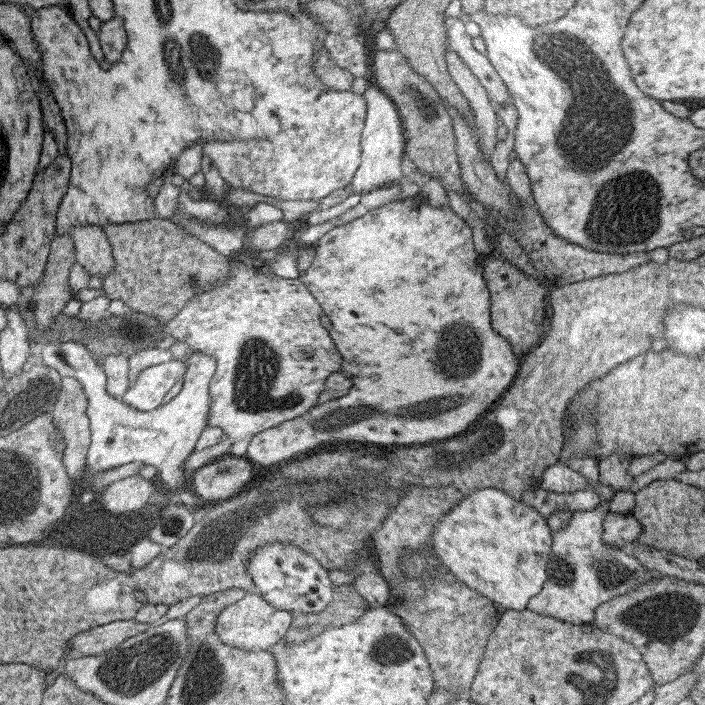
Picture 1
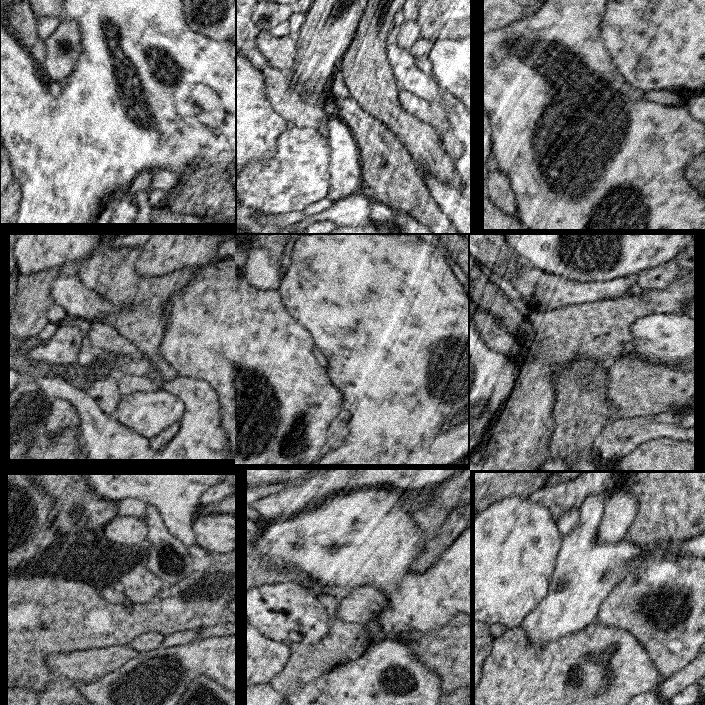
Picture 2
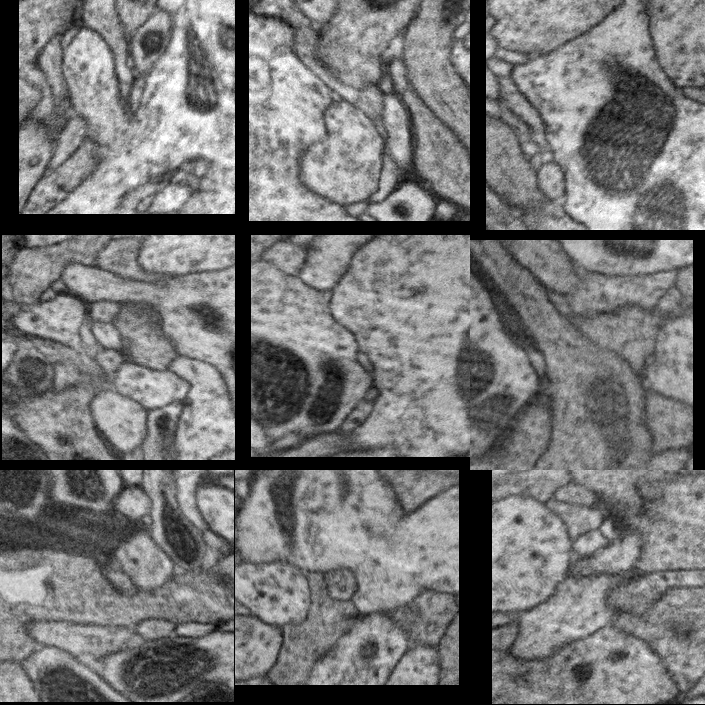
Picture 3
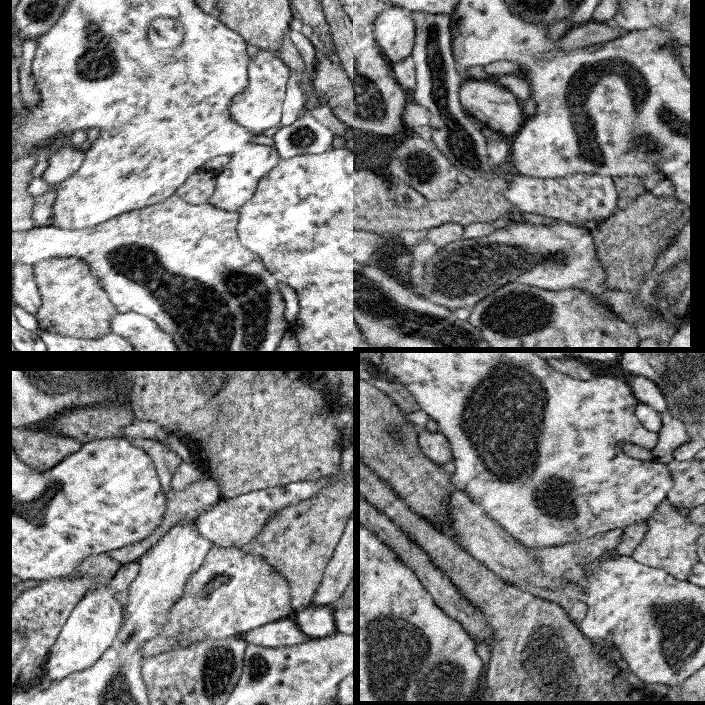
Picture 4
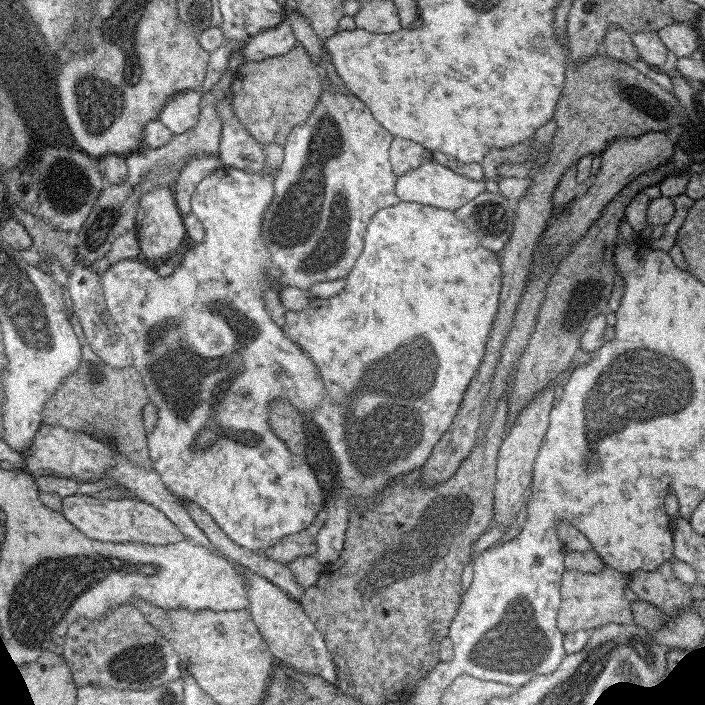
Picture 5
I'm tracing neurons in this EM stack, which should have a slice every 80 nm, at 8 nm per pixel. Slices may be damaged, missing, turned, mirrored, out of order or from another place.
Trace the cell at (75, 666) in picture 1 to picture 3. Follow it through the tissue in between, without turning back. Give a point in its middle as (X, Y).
(156, 678)

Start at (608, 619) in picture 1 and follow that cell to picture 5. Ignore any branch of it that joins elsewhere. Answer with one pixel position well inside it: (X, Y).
(294, 700)

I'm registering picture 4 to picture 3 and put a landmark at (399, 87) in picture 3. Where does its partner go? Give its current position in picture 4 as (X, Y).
(302, 26)

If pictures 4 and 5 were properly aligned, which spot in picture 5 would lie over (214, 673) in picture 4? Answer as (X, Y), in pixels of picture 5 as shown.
(135, 660)

